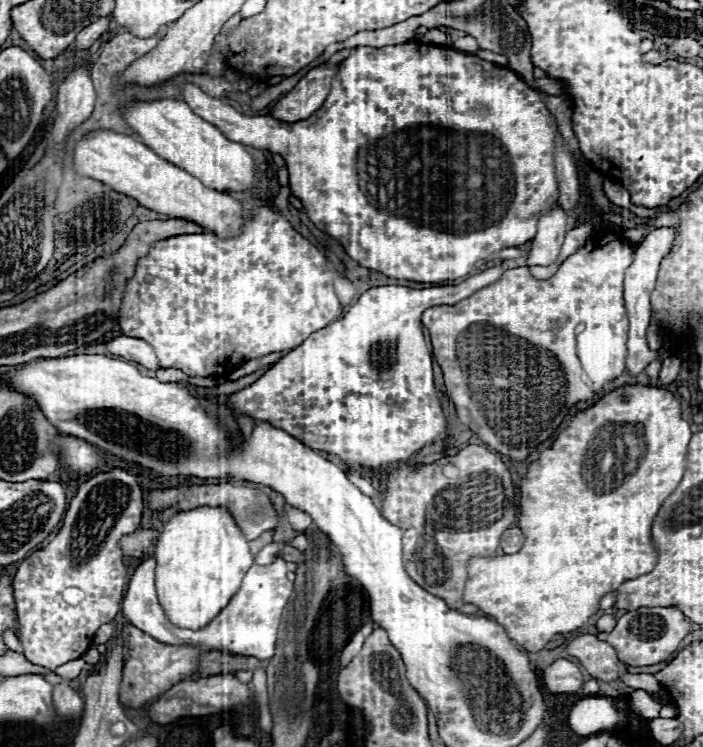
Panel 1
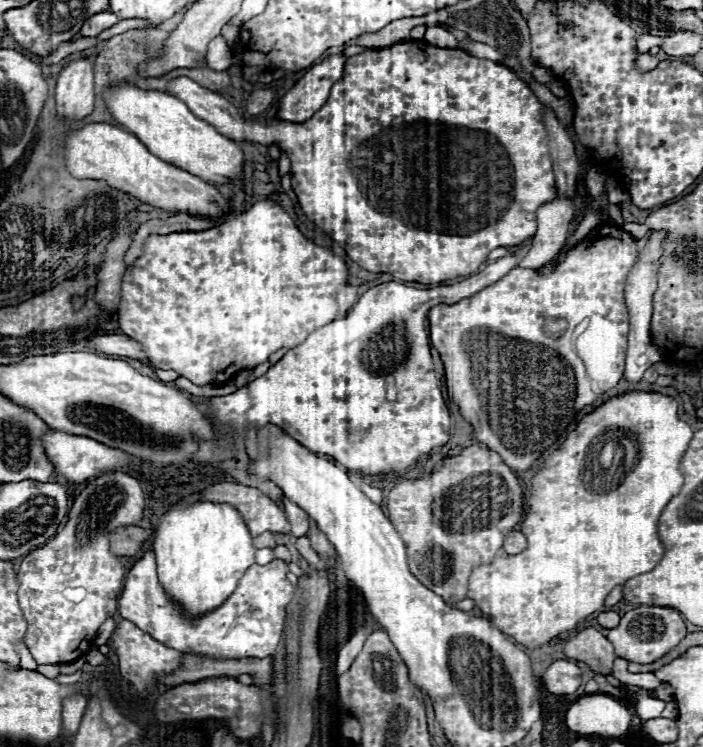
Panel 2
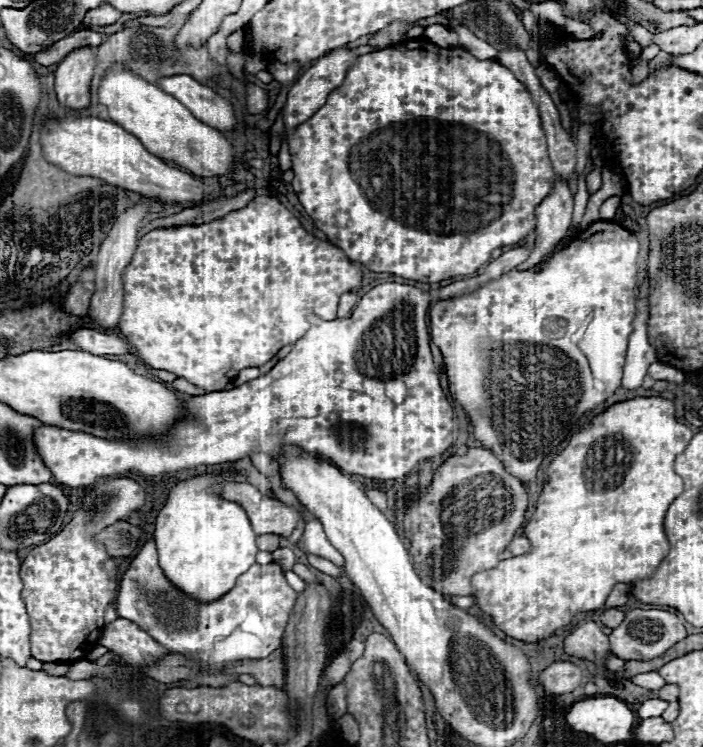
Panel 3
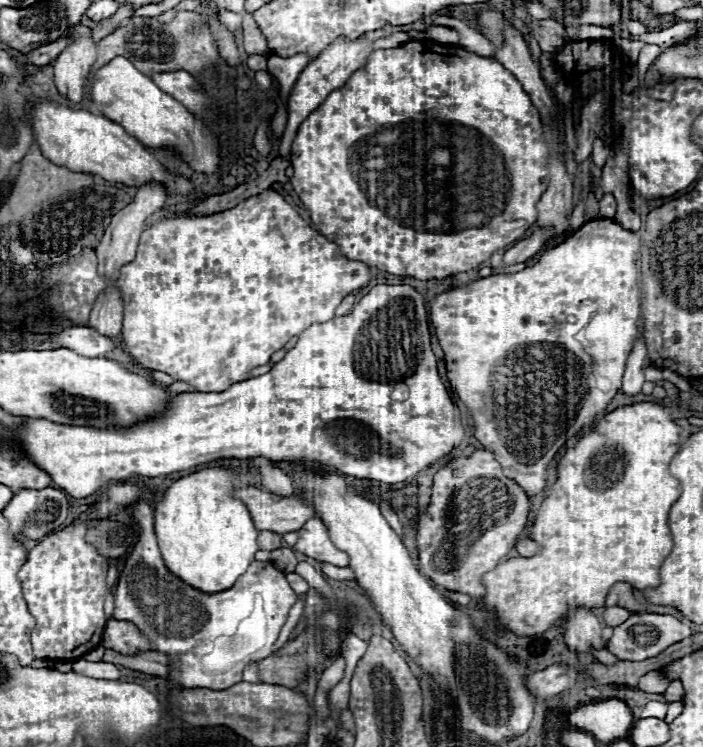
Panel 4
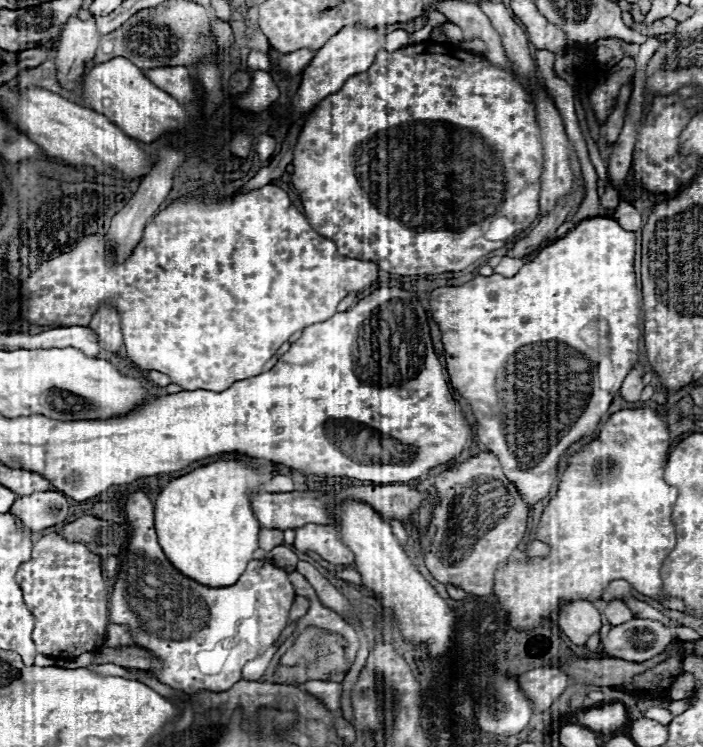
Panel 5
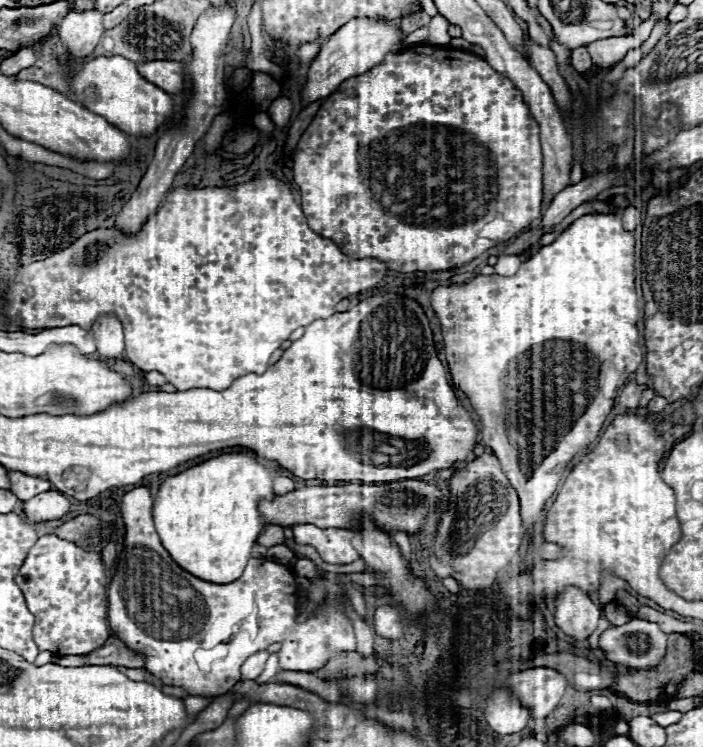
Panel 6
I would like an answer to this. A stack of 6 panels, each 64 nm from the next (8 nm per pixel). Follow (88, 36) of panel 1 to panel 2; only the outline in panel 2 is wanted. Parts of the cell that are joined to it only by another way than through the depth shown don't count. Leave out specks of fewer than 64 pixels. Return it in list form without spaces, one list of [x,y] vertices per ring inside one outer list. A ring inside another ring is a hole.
[[[108,10],[108,12],[100,12],[100,14],[94,14],[94,16],[90,16],[86,22],[84,22],[84,26],[82,26],[82,30],[80,30],[80,36],[98,36],[100,32],[104,32],[106,28],[110,28],[110,26],[114,26],[118,22],[118,18]]]

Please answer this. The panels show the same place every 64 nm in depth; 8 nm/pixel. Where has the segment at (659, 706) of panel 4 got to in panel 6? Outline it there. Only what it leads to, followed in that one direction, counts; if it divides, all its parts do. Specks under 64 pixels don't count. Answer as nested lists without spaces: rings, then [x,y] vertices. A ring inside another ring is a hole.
[[[666,710],[666,712],[654,712],[654,714],[650,714],[650,718],[656,720],[660,726],[666,728],[666,726],[678,722],[682,718],[682,714],[680,712],[674,712],[674,710]]]

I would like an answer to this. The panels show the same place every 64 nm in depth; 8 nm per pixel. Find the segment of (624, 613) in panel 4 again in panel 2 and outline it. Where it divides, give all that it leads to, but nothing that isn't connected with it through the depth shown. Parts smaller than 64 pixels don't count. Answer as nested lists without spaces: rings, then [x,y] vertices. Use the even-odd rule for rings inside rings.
[[[602,612],[600,616],[598,616],[598,624],[602,626],[602,628],[616,628],[618,626],[618,622],[620,622],[620,616],[616,614],[616,612]]]

